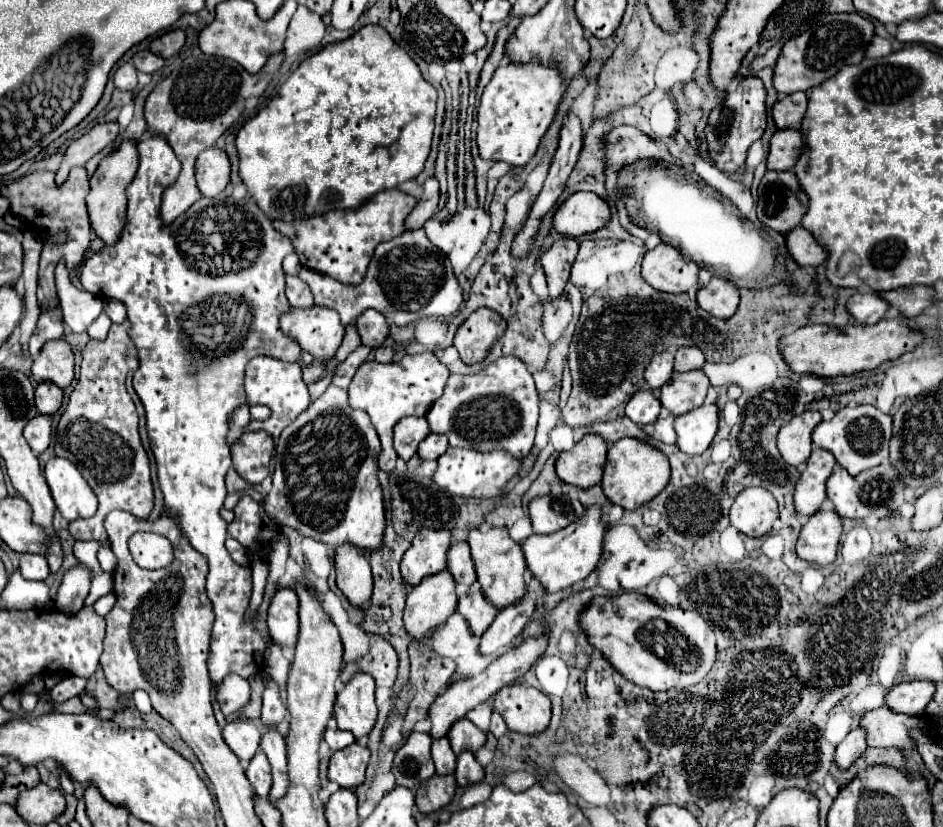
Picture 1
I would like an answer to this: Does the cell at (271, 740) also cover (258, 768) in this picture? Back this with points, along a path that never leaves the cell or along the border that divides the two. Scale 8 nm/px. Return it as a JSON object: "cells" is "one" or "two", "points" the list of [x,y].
{"cells":"two","points":[[260,748],[268,757],[271,766],[272,787],[269,791],[268,799]]}

